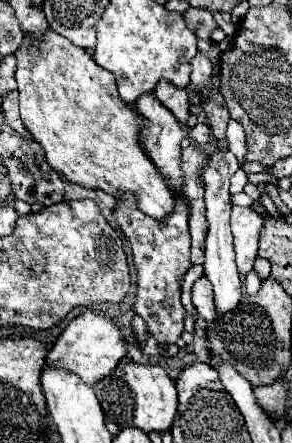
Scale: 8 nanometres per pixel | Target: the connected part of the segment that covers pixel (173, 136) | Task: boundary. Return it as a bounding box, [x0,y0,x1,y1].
[134,92,190,192]

